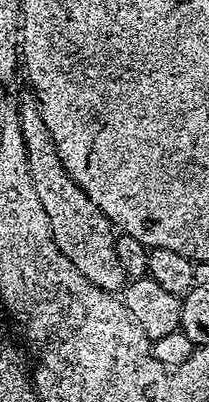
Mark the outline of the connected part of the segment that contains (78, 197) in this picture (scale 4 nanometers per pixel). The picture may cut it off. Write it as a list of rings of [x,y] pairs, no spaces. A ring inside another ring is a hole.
[[[48,151],[29,152],[28,176],[42,212],[46,215],[50,236],[63,257],[92,285],[102,291],[117,292],[124,278],[122,279],[122,263],[114,252],[114,239],[110,236],[110,220],[103,217],[100,209],[92,205],[90,198],[52,160]]]

